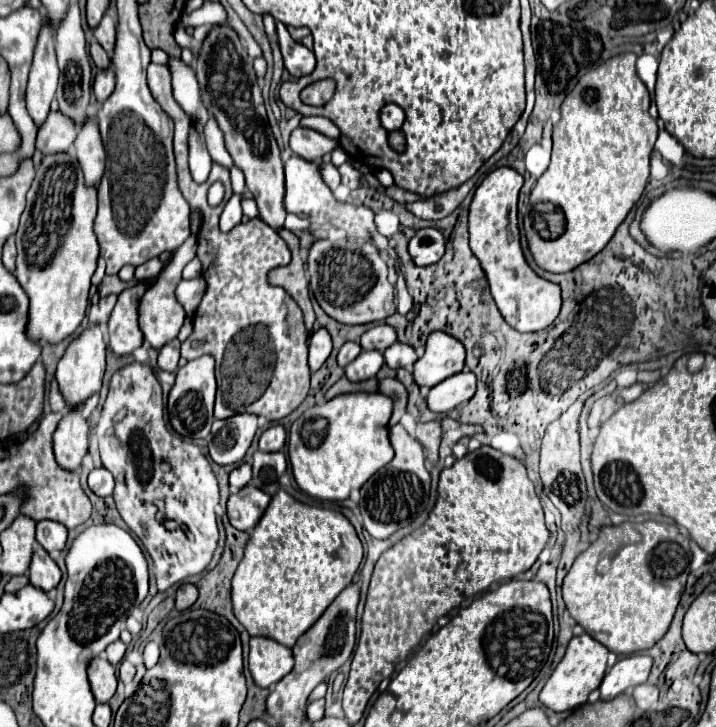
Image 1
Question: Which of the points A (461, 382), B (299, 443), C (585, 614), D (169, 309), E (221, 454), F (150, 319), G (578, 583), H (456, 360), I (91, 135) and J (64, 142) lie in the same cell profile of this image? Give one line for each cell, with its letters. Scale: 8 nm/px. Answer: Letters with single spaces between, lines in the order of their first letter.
A
B
C G
D F
E
H
I
J

